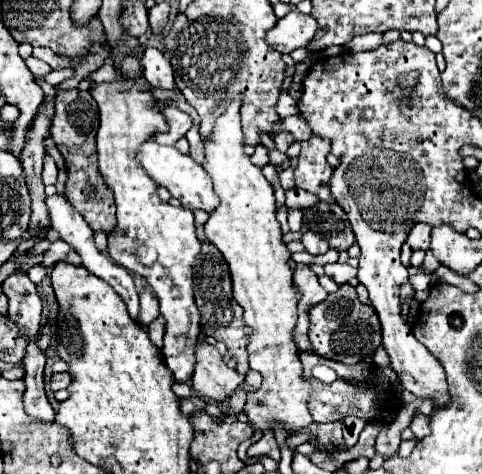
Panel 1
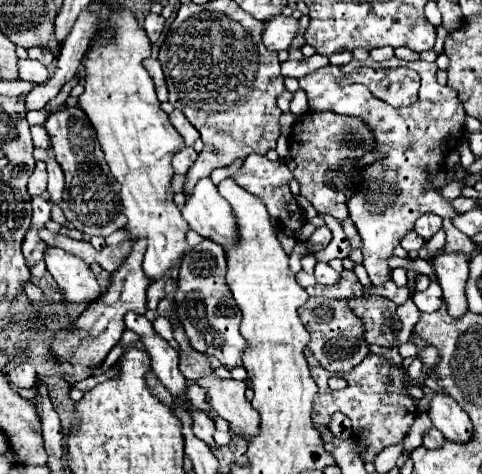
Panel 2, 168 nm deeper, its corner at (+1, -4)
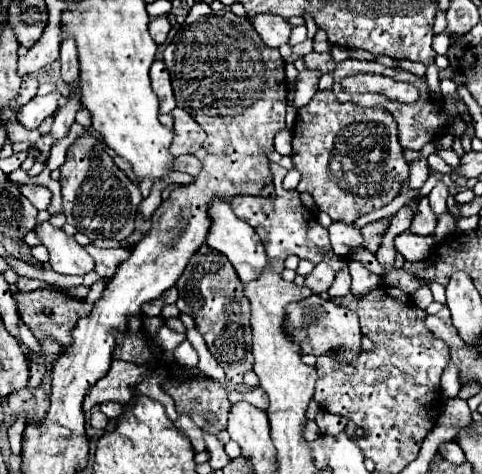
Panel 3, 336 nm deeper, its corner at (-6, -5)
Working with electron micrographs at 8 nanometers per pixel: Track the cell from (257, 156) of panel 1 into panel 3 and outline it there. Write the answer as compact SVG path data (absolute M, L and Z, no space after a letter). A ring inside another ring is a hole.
M271 164L271 172L273 172L273 182L275 182L275 198L253 198L253 196L239 196L233 198L231 206L237 218L241 218L247 224L259 224L255 228L255 232L261 236L265 248L267 248L267 256L269 260L285 260L287 256L295 254L299 258L305 258L313 264L319 262L329 262L335 272L339 272L341 268L345 268L345 258L339 258L335 254L331 254L331 246L329 246L329 234L323 226L319 226L319 222L315 220L315 216L301 204L299 200L299 192L287 192L283 188L283 178L287 174L285 168L281 168L279 164Z

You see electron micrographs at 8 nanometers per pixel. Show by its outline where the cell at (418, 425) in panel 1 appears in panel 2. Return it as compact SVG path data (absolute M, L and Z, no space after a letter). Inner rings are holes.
M428 429L426 433L424 433L424 447L430 447L430 449L436 449L436 445L440 445L440 441L444 441L444 435L438 431L438 429Z

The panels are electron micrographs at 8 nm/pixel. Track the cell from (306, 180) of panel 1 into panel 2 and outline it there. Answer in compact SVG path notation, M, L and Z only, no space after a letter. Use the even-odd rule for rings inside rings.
M304 113L296 119L290 135L290 155L296 161L294 177L300 183L300 195L304 195L318 213L328 213L342 221L348 217L346 201L358 189L356 157L362 157L372 149L372 133L360 119L344 117L336 113Z

